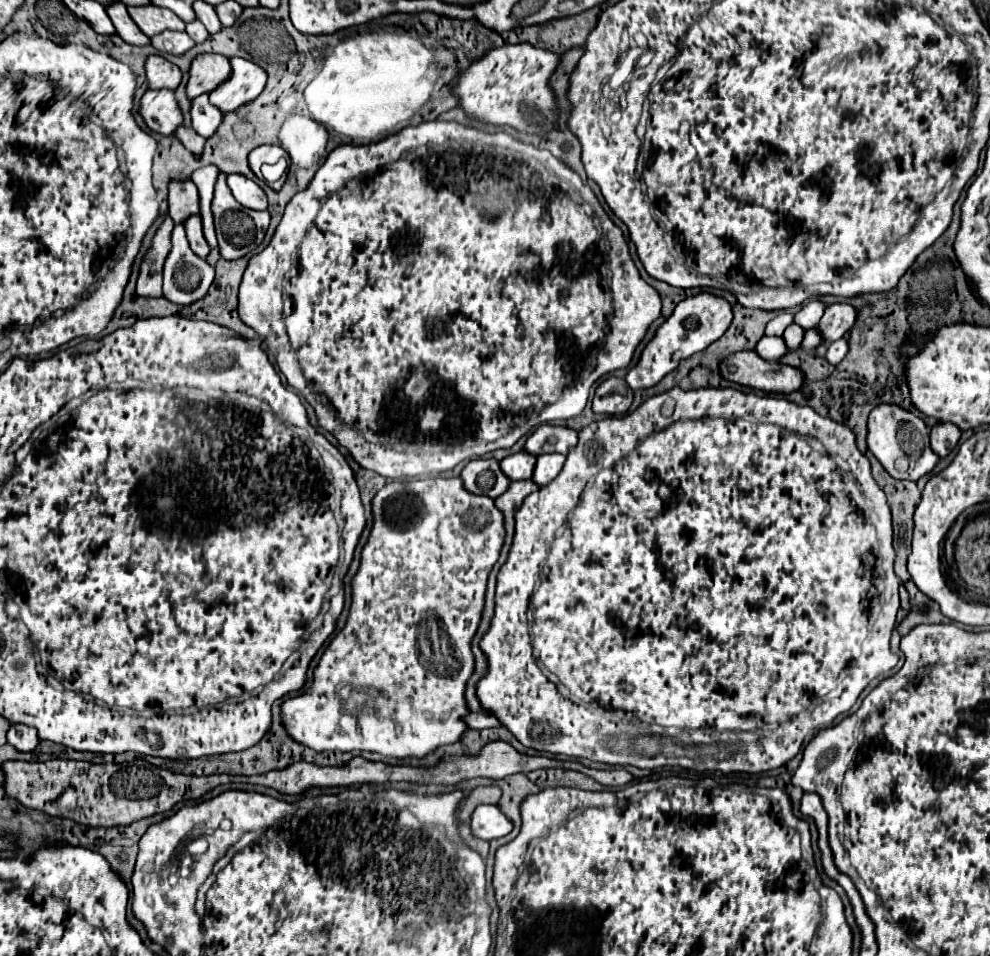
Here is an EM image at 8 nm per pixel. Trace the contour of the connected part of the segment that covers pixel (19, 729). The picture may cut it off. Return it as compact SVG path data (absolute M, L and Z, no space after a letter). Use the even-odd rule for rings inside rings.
M12 724L8 730L8 742L20 752L32 752L40 740L34 728L24 724Z

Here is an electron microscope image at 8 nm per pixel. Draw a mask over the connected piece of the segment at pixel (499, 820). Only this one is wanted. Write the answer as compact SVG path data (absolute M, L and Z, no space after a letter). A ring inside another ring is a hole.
M478 806L472 814L472 832L482 840L502 838L512 832L512 820L506 818L498 806Z

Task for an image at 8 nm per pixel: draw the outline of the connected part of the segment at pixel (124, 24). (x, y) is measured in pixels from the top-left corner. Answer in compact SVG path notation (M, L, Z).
M114 2L112 6L106 8L106 12L112 18L112 22L114 22L116 30L118 30L118 36L122 40L126 40L128 44L134 44L134 46L150 44L150 38L144 32L140 32L136 22L132 22L132 18L130 18L130 14L128 14L128 10L126 10L126 6L122 2Z

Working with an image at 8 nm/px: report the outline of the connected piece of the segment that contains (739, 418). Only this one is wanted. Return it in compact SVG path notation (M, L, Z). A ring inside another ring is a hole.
M672 388L668 392L662 392L662 394L656 394L648 400L644 400L634 412L630 412L626 416L602 418L602 420L596 420L590 426L582 428L578 432L578 444L566 456L566 464L564 464L562 472L550 484L546 484L544 488L538 488L538 492L532 492L522 502L520 510L516 512L516 536L514 536L510 556L498 572L494 616L490 620L488 632L480 640L480 650L484 652L484 656L488 660L488 672L478 680L476 696L482 704L482 708L492 712L506 730L510 730L526 748L534 748L538 752L548 752L577 759L586 758L586 760L602 762L602 764L610 764L610 766L636 766L636 768L648 768L648 770L654 770L660 766L680 766L680 768L698 770L698 772L720 770L724 774L730 774L730 772L760 774L760 772L776 770L800 752L800 746L808 736L812 736L814 732L818 732L822 728L832 726L836 716L848 712L856 704L860 692L874 678L878 678L884 672L890 672L898 664L898 654L894 654L890 650L890 634L896 628L896 612L900 608L900 598L898 598L900 578L894 574L894 558L896 558L896 552L892 548L892 516L890 516L890 508L886 506L886 496L880 488L876 488L876 482L870 474L870 462L858 450L856 434L846 424L840 424L840 422L834 422L826 416L820 416L810 406L798 406L786 398L768 398L768 396L744 394L744 392L738 392L734 388L698 388L698 390ZM668 400L674 400L674 408L676 408L672 412L672 416L662 414L662 408ZM810 436L816 436L816 442L820 442L824 446L822 452L818 452L814 448L814 444L810 442Z

